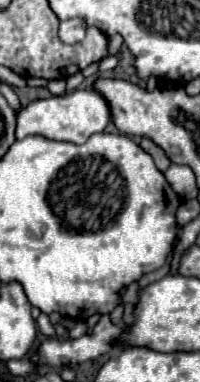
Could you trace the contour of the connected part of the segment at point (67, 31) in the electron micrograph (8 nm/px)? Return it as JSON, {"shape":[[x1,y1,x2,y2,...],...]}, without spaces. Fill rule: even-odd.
{"shape":[[72,18,72,20,64,20,64,22,60,22,60,38,62,38,62,42,66,42,66,44,76,44,76,42,80,42,80,40,84,40,84,36,86,36,86,26,82,24,82,20,78,20,78,18]]}

